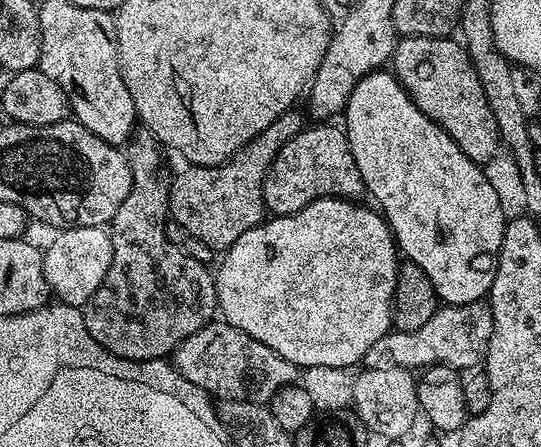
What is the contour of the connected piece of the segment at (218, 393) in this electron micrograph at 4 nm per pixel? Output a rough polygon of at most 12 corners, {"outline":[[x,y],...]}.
{"outline":[[214,319],[171,364],[223,401],[264,405],[298,366]]}

